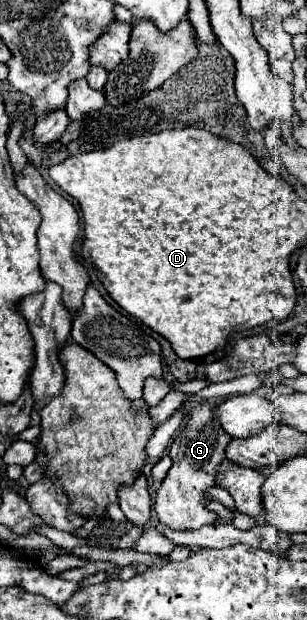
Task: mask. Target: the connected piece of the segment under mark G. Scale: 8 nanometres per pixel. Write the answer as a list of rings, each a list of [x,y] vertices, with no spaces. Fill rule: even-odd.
[[[209,406],[209,412],[201,412],[201,408],[193,410],[193,416],[189,418],[185,430],[173,440],[169,448],[169,456],[173,460],[173,466],[169,474],[165,476],[161,488],[155,492],[155,516],[157,520],[173,530],[197,530],[201,526],[211,526],[217,518],[211,510],[207,510],[207,488],[215,486],[217,478],[217,466],[225,460],[225,446],[229,444],[229,434],[217,424],[213,418],[213,410]]]

